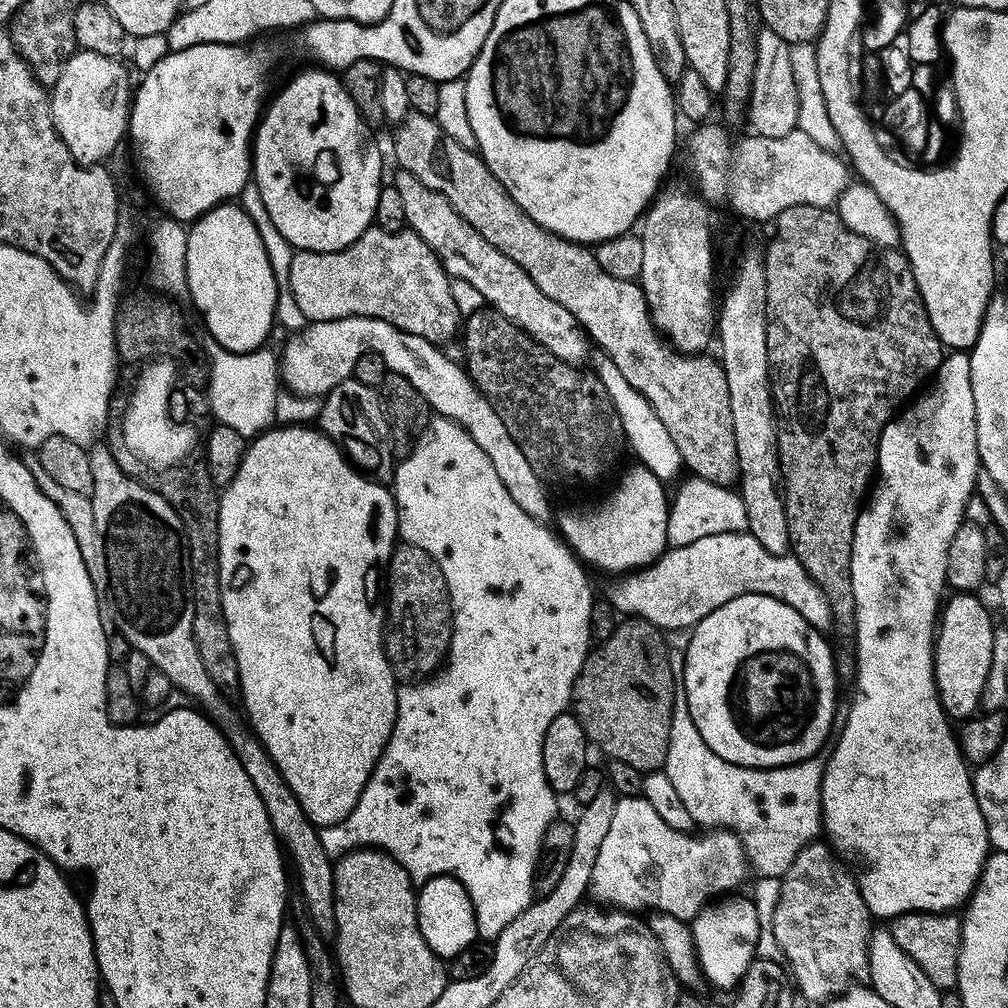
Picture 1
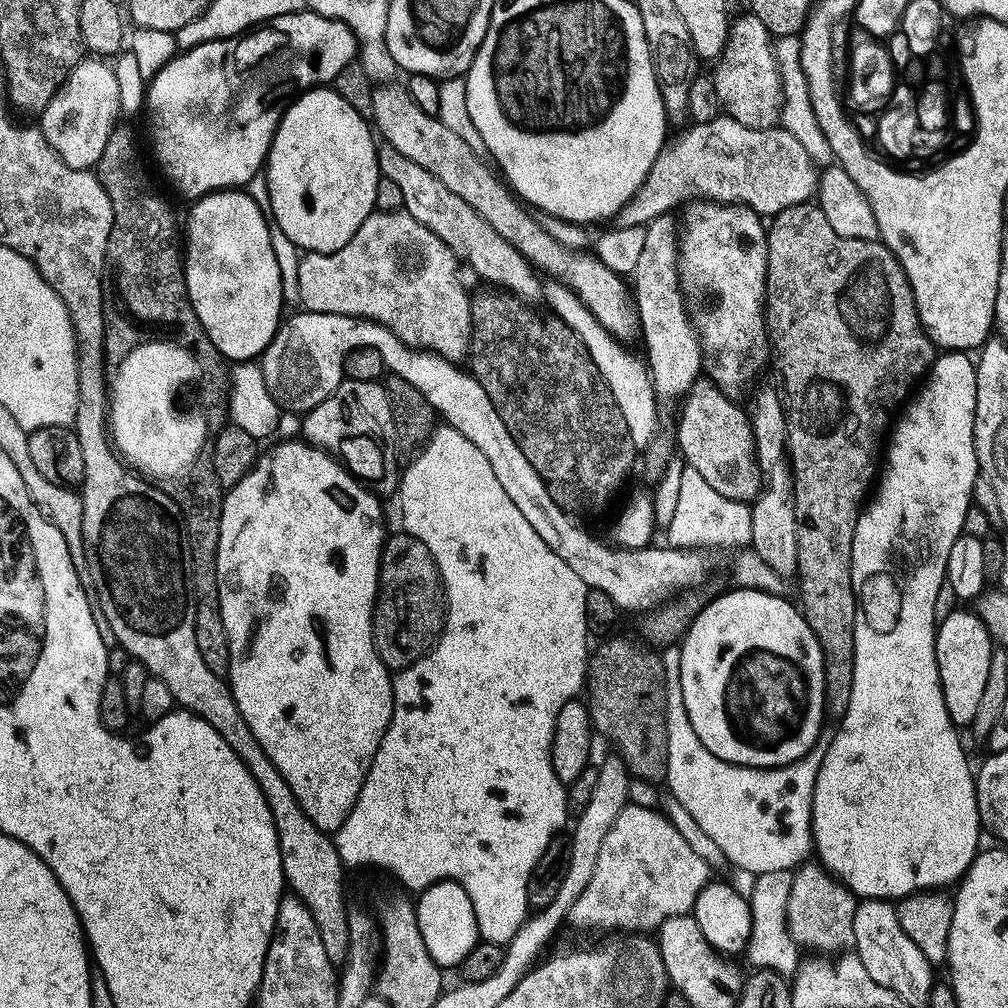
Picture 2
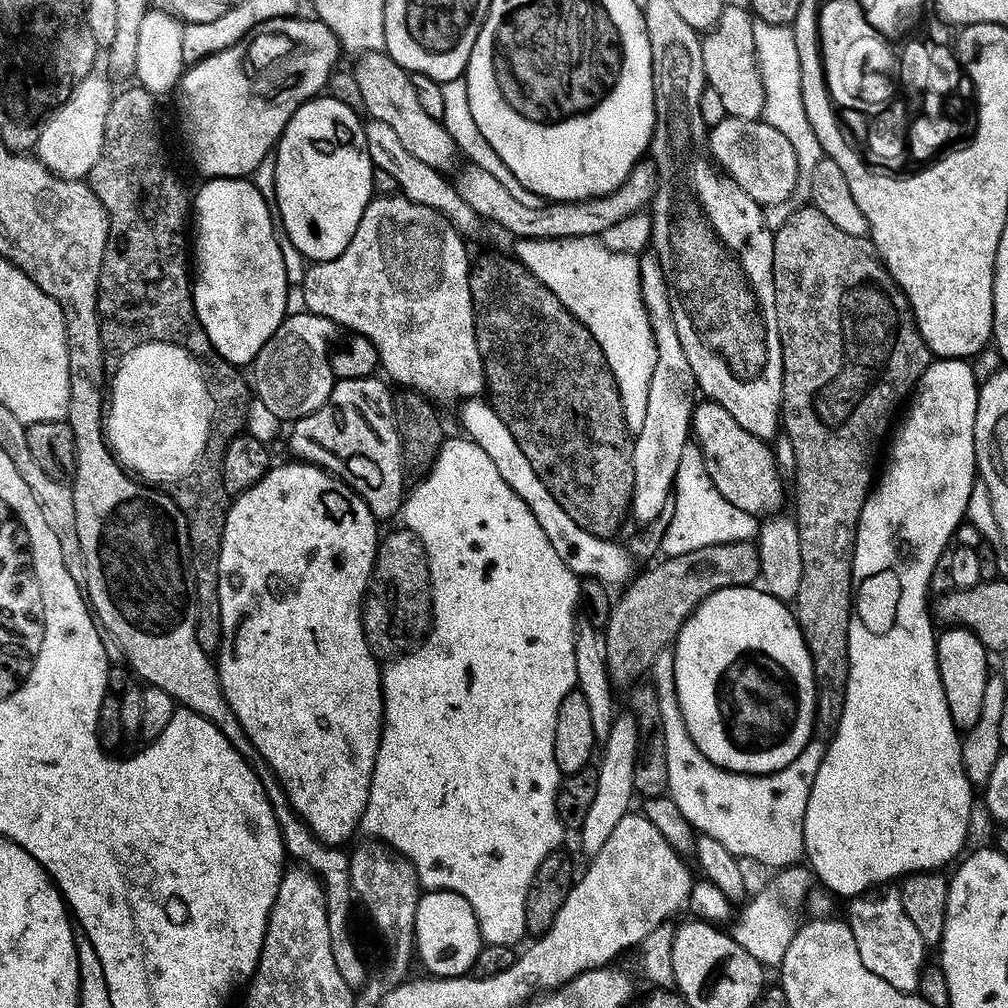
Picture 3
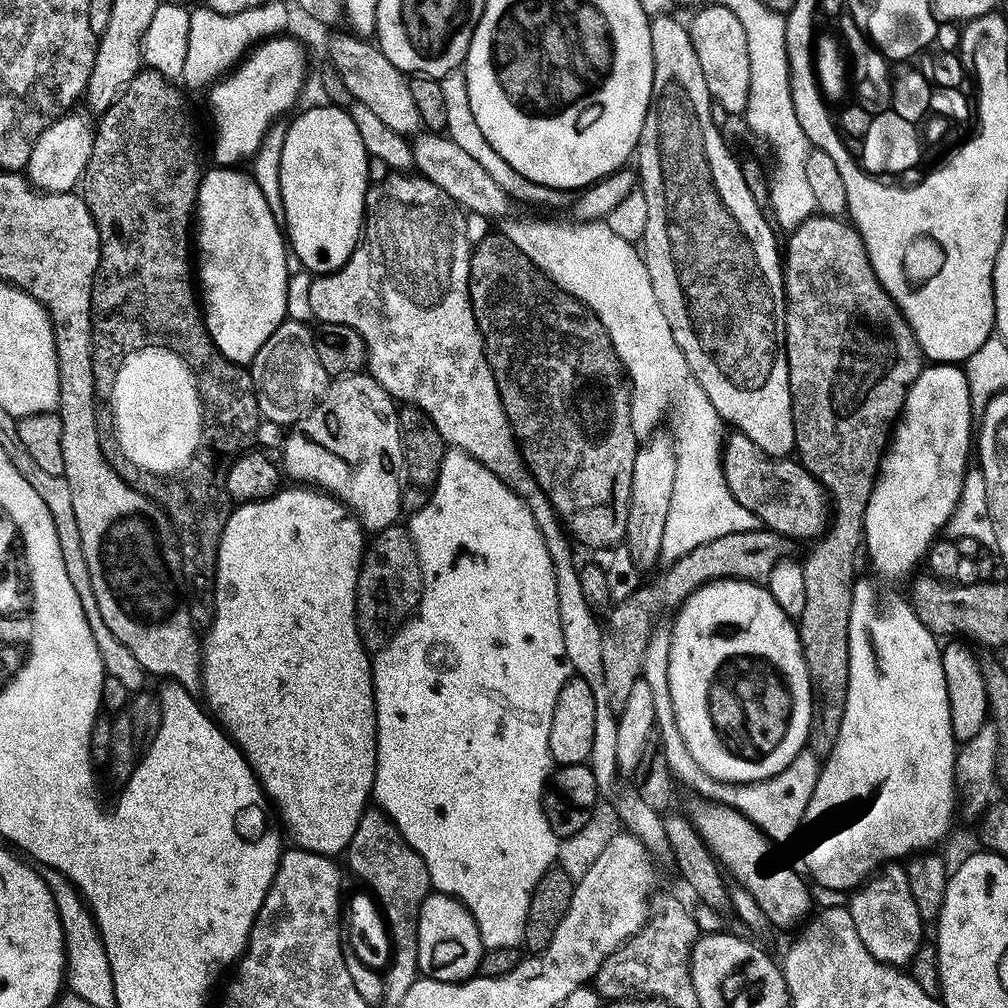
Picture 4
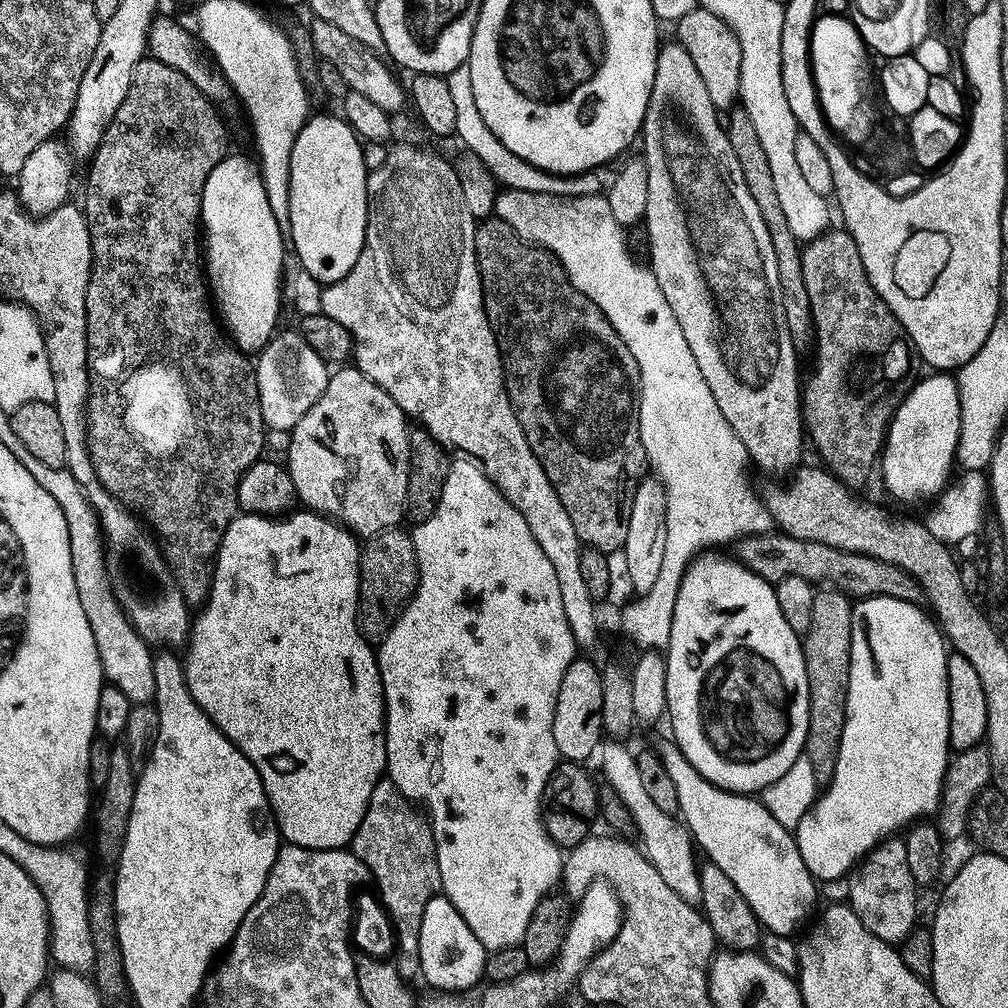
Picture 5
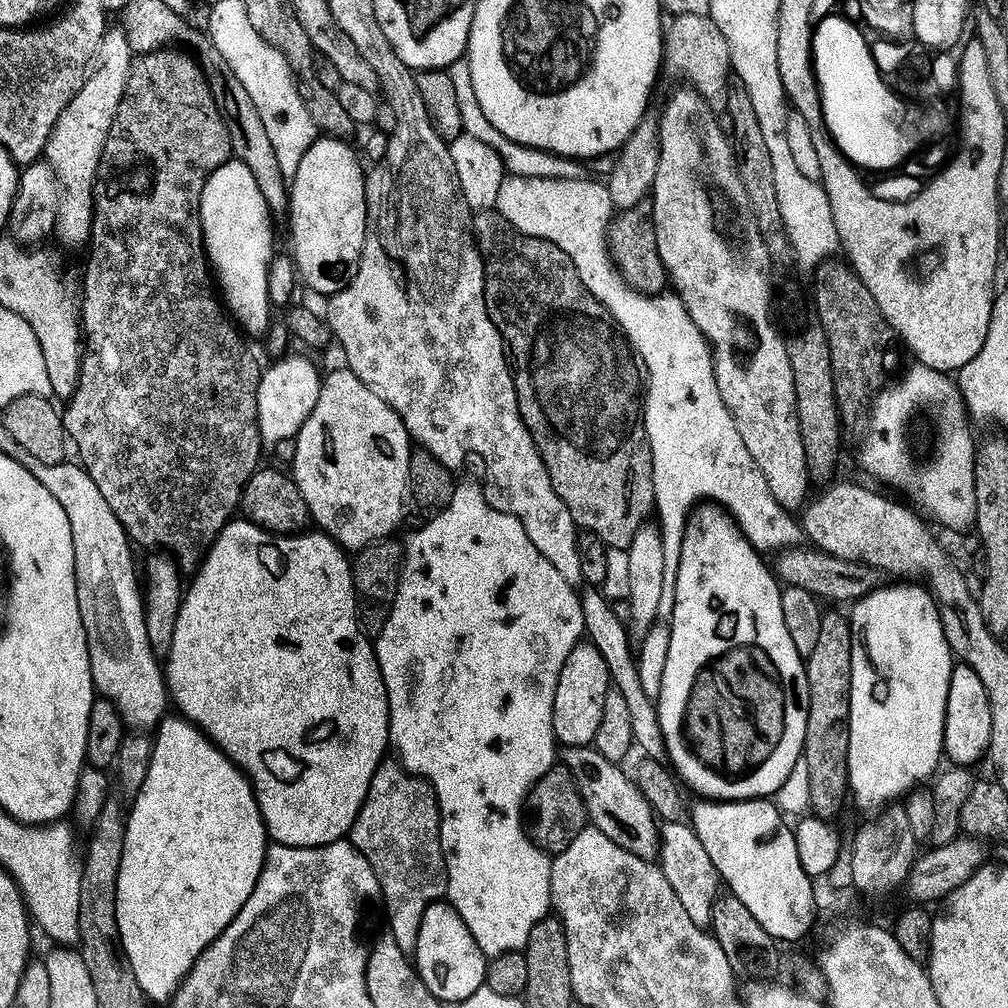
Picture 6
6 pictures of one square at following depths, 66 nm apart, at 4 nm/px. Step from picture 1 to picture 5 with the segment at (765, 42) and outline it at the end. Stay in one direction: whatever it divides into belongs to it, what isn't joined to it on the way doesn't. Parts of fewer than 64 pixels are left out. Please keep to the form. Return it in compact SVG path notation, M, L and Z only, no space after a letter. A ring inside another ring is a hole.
M699 6L681 20L675 21L674 28L676 28L675 39L684 47L686 54L690 54L694 66L698 66L698 74L702 74L702 82L706 82L710 102L714 102L717 109L731 109L737 103L736 95L742 91L740 83L742 46L734 30L718 14Z

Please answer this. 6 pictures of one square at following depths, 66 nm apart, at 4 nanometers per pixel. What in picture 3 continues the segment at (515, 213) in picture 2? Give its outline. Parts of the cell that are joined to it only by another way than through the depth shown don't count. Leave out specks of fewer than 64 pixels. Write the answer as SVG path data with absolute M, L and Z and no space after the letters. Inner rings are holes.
M385 51L366 52L357 60L360 61L354 65L354 71L358 90L362 94L363 111L369 112L367 115L371 119L386 122L386 126L392 127L394 134L402 141L402 146L406 146L406 150L410 150L414 158L426 162L426 166L431 168L448 170L458 160L456 143L441 121L430 118L430 114L422 110L410 73L390 59Z

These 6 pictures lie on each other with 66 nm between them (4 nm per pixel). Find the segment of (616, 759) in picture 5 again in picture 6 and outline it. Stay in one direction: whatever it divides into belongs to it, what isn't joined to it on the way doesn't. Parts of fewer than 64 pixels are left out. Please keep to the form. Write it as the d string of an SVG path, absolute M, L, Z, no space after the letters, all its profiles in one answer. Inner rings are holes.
M670 820L660 824L658 863L666 882L670 882L674 894L678 894L678 902L682 902L686 914L690 914L695 924L711 925L711 908L721 891L722 881L714 862L710 862L710 854L706 854L706 846L702 846L691 823Z

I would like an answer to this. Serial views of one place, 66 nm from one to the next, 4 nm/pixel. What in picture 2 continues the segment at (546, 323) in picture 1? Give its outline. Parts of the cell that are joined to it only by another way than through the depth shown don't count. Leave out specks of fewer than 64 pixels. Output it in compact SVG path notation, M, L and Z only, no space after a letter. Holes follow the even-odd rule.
M386 143L379 145L376 157L380 175L399 185L402 190L403 211L409 212L414 218L418 218L418 222L434 230L434 234L438 234L438 238L442 238L442 242L452 248L457 260L467 267L469 264L488 283L485 285L510 292L525 302L536 302L539 296L541 299L545 295L545 285L540 285L541 277L537 269L528 263L528 259L518 250L514 250L514 246L506 242L490 226L490 222L486 222L486 218L482 218L482 214L474 210L474 206L462 202L462 198L458 198L454 190L442 186L442 182L438 182L438 178L430 174L430 170L422 170L418 162L410 162L406 154L398 154L398 150Z

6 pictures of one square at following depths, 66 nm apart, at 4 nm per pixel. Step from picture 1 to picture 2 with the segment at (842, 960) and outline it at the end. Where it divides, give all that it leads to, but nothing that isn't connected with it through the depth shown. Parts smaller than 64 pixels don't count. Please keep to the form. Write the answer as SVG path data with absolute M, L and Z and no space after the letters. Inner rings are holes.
M819 863L801 864L793 871L793 886L790 888L789 901L786 902L785 922L792 942L804 950L821 948L824 954L847 949L854 940L852 919L857 903L857 897L853 896L852 891Z

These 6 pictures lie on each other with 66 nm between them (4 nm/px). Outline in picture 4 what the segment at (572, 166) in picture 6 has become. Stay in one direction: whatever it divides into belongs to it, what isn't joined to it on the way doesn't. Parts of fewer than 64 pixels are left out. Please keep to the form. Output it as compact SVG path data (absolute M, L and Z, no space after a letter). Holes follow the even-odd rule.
M463 67L455 68L453 72L447 72L439 77L439 82L442 86L442 98L446 101L446 136L466 150L513 201L521 200L524 204L541 204L544 208L560 208L563 204L568 206L573 203L574 196L571 191L547 188L518 174L518 170L514 170L514 166L510 166L510 162L506 162L506 158L502 158L502 154L498 154L498 150L494 150L494 146L486 142L486 134L478 130L478 122L474 122L474 113L470 111L470 94L466 90L466 74Z

